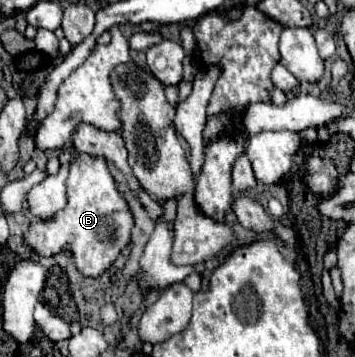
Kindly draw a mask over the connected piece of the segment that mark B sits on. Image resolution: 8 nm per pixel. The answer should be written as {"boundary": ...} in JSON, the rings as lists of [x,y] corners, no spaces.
{"boundary":[[[83,153],[71,161],[65,209],[45,221],[29,225],[23,241],[27,249],[39,257],[53,257],[67,247],[73,255],[75,267],[85,277],[101,277],[113,265],[119,253],[131,243],[133,227],[135,219],[129,203],[125,201],[117,181],[109,173],[107,163]]]}

